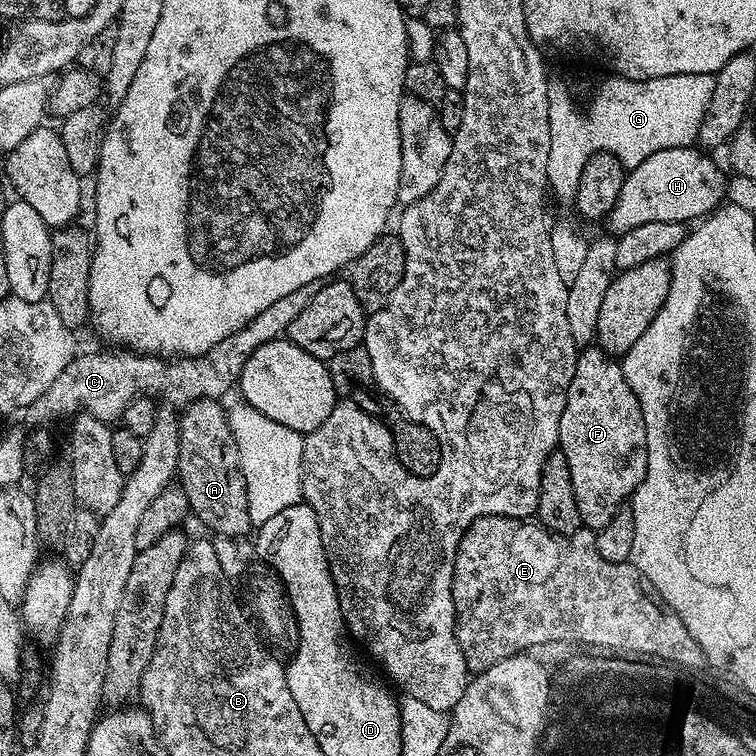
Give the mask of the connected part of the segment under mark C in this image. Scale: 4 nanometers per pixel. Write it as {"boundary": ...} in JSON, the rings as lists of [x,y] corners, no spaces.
{"boundary":[[[307,284],[294,290],[294,294],[285,294],[282,298],[278,298],[278,302],[266,306],[266,310],[258,314],[258,318],[254,318],[242,330],[230,334],[230,338],[224,338],[222,342],[218,342],[218,346],[211,348],[204,356],[167,360],[158,356],[137,354],[131,350],[108,350],[112,352],[88,352],[85,356],[77,355],[68,363],[66,370],[62,370],[62,374],[58,374],[58,378],[50,382],[50,390],[46,390],[42,398],[38,398],[27,408],[26,417],[28,416],[32,424],[48,424],[51,420],[62,419],[63,416],[75,417],[79,410],[81,413],[98,418],[103,424],[112,426],[123,417],[126,406],[130,406],[130,402],[137,397],[156,398],[160,392],[161,398],[164,399],[161,401],[176,410],[183,410],[196,400],[224,398],[231,388],[233,391],[237,387],[240,375],[250,356],[266,342],[281,339],[287,333],[290,322],[294,322],[294,318],[298,318],[298,314],[302,314],[302,310],[310,306],[310,300],[314,298],[317,289],[316,284]]]}

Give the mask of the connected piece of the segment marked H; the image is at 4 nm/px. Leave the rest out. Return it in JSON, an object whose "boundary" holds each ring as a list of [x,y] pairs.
{"boundary":[[[696,146],[658,150],[658,154],[650,154],[646,162],[625,175],[620,197],[608,213],[606,224],[613,228],[613,233],[619,234],[646,222],[684,224],[688,220],[699,221],[715,212],[726,200],[726,172],[708,156],[711,155]]]}

